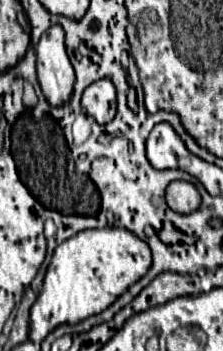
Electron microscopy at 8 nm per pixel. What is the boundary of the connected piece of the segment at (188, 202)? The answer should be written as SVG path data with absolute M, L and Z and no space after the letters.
M171 181L165 189L167 205L177 213L191 213L201 205L201 197L193 183L187 181Z

